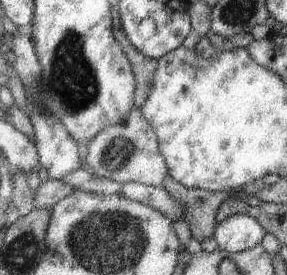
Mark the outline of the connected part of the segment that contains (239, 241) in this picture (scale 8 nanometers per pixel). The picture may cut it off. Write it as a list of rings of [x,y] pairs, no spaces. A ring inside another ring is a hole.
[[[234,215],[216,224],[214,240],[219,249],[241,253],[262,245],[265,230],[248,215]]]

